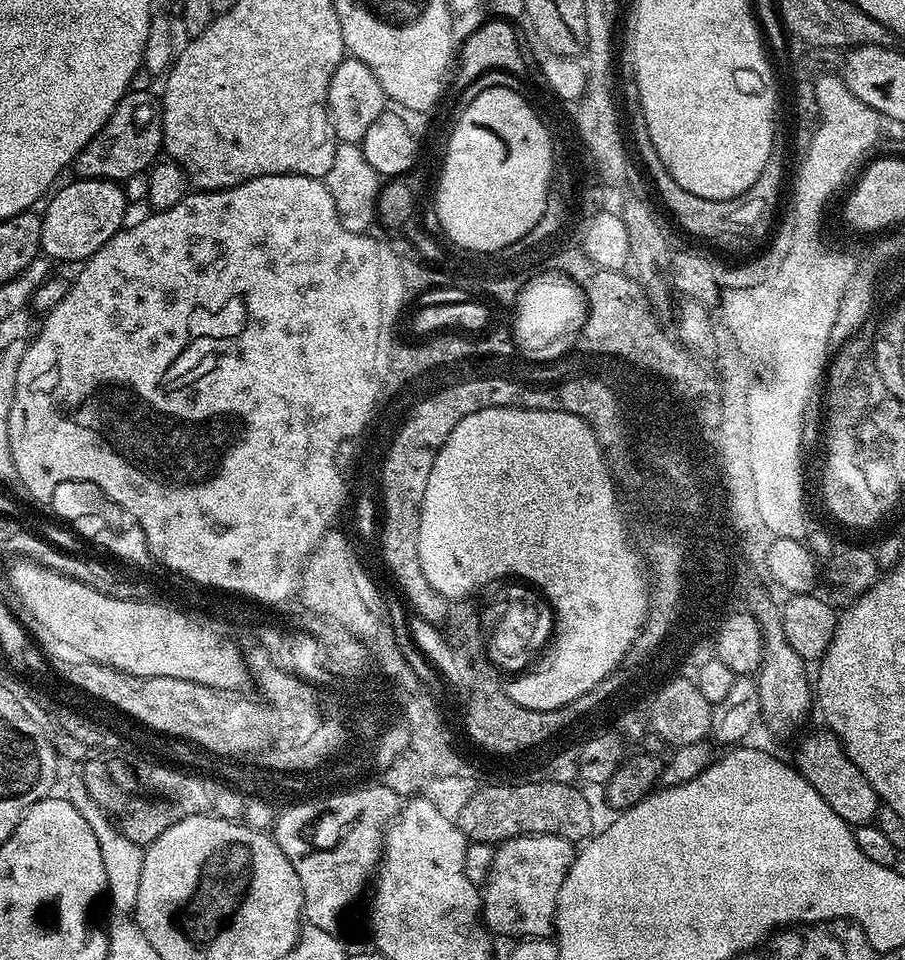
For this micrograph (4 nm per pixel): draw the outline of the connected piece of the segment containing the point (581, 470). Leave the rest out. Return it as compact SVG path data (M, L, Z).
M505 406L503 408L483 408L474 414L466 414L466 418L462 418L462 422L458 422L458 426L454 426L454 430L450 430L450 438L446 438L446 442L438 450L438 454L434 458L434 466L430 466L430 478L426 478L426 494L422 494L422 506L420 507L420 521L418 522L418 538L421 542L421 561L426 566L429 580L433 580L436 588L442 589L447 595L460 596L462 590L474 588L480 579L485 578L492 580L494 575L504 572L525 572L530 574L532 580L540 580L540 585L543 588L548 588L548 592L556 599L556 607L562 610L561 635L556 640L556 650L543 655L543 660L540 664L535 665L531 670L525 671L523 674L516 674L509 679L508 692L511 692L511 697L514 702L518 702L519 706L524 706L527 710L534 711L552 711L558 710L560 707L565 707L568 704L574 703L577 697L584 691L588 691L594 686L598 686L598 682L602 682L613 672L617 671L624 663L624 656L630 650L630 646L634 642L634 634L636 633L636 624L642 618L642 614L638 611L643 601L643 589L641 586L640 575L636 569L635 563L630 558L628 545L622 539L622 529L620 528L620 515L618 510L612 508L612 484L606 483L606 474L604 472L604 464L599 460L596 453L596 440L594 438L594 430L592 425L587 424L582 418L578 418L574 414L566 414L558 410L538 410L537 408L514 408Z

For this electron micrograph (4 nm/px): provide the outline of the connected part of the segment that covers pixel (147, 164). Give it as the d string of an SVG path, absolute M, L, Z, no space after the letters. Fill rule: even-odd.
M130 90L120 99L114 114L90 138L90 142L79 152L74 161L75 175L86 180L114 180L123 182L139 172L147 173L156 164L164 147L162 134L162 104L148 92Z

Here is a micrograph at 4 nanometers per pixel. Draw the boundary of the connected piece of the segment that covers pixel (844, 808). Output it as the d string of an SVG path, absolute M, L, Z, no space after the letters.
M827 730L810 733L796 748L794 766L806 778L806 782L810 782L814 790L818 790L822 798L826 798L830 810L834 810L834 814L838 814L838 818L842 818L847 824L859 826L871 824L877 819L876 811L882 808L882 801L862 770L858 770L854 762L850 762L840 739L834 733Z

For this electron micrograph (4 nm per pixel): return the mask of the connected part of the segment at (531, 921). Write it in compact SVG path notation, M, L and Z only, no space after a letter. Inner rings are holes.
M515 836L513 840L503 841L492 853L492 865L489 868L488 879L482 885L482 920L489 932L500 936L516 936L515 938L548 938L554 932L554 917L556 903L558 902L558 890L562 890L562 882L570 870L572 860L576 857L577 849L573 841L561 836Z

